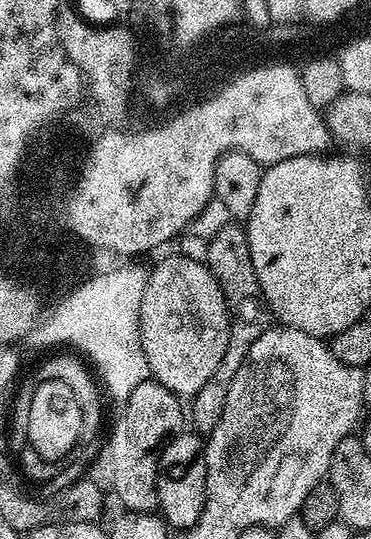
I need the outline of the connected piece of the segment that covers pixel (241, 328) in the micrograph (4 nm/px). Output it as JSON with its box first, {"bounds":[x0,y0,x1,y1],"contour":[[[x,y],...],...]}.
{"bounds":[187,221,271,437],"contour":[[[232,221],[225,224],[219,233],[208,240],[206,264],[215,281],[219,281],[225,303],[229,306],[229,340],[227,353],[223,353],[223,361],[219,361],[219,369],[215,369],[214,375],[208,379],[207,385],[203,385],[203,389],[199,389],[199,393],[191,396],[193,405],[190,409],[188,406],[187,409],[188,418],[189,415],[193,418],[192,430],[205,437],[213,432],[215,425],[219,425],[219,417],[223,417],[223,405],[227,405],[227,389],[231,389],[231,381],[235,381],[235,373],[239,373],[239,365],[243,365],[251,345],[255,345],[255,341],[259,341],[262,333],[269,330],[271,326],[271,315],[265,306],[265,298],[261,295],[259,281],[255,277],[255,265],[251,265],[251,249],[247,245],[247,233],[240,222]]]}

